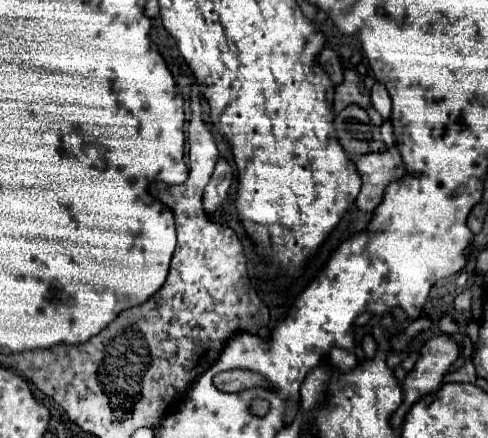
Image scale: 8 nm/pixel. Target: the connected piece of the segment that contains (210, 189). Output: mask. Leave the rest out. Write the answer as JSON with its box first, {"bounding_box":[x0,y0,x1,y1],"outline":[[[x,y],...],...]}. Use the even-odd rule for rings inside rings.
{"bounding_box":[203,158,233,198],"outline":[[[219,158],[217,166],[215,166],[215,172],[213,172],[213,176],[211,176],[211,180],[205,188],[203,198],[227,198],[227,190],[231,186],[231,180],[233,180],[231,166],[227,164],[227,160]]]}

